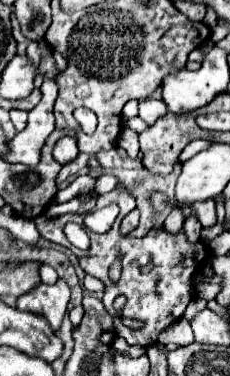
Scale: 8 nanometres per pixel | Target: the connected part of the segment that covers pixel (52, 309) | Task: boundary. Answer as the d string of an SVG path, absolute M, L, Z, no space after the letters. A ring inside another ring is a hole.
M58 279L54 285L40 283L36 289L20 295L16 301L16 309L26 309L30 313L46 317L52 331L58 331L62 317L66 315L68 299L70 287L66 285L64 279Z

